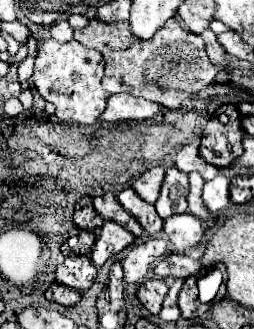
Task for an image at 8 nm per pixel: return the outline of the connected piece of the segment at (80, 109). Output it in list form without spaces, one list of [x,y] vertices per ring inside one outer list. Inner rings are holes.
[[[46,39],[38,47],[38,61],[34,65],[32,81],[38,93],[56,107],[56,117],[62,123],[92,125],[99,120],[108,101],[108,93],[102,87],[102,73],[104,73],[104,57],[100,51],[88,49],[80,45],[76,39],[66,43]]]

